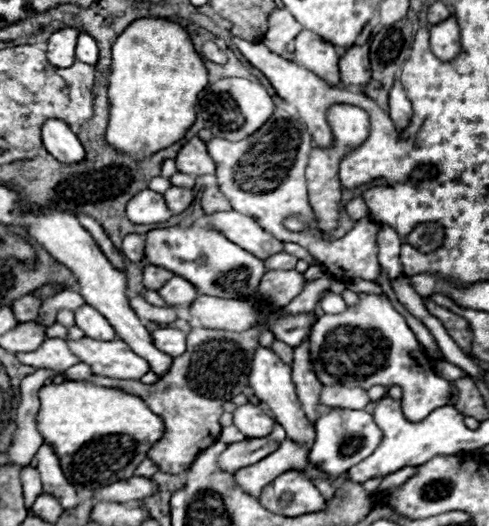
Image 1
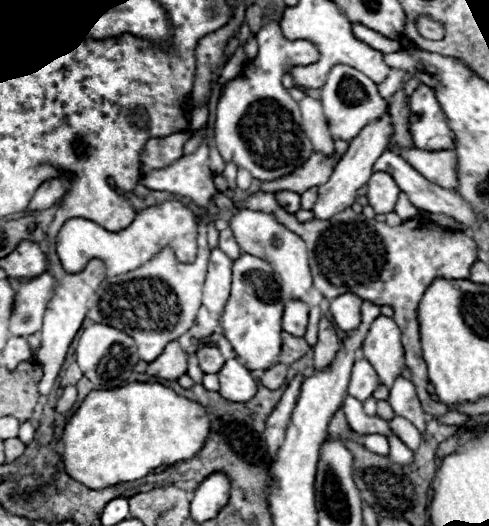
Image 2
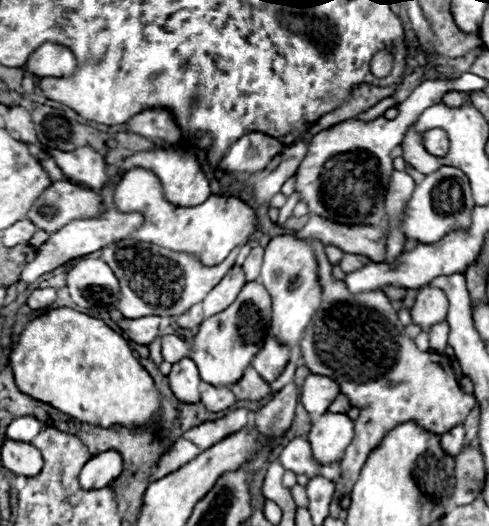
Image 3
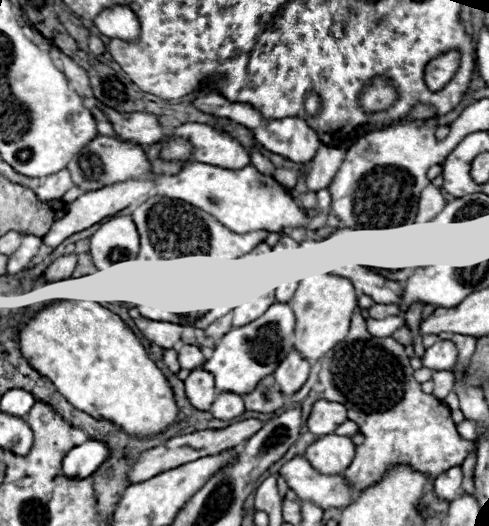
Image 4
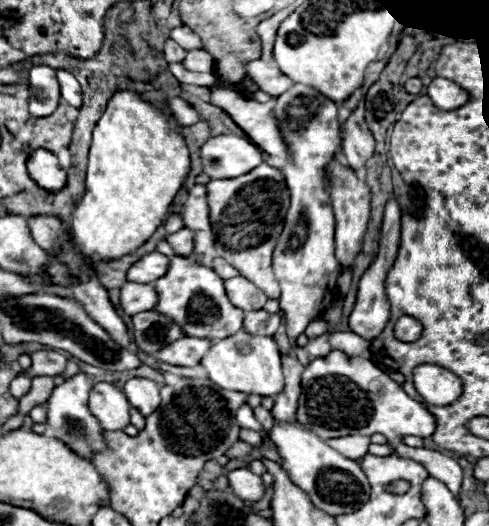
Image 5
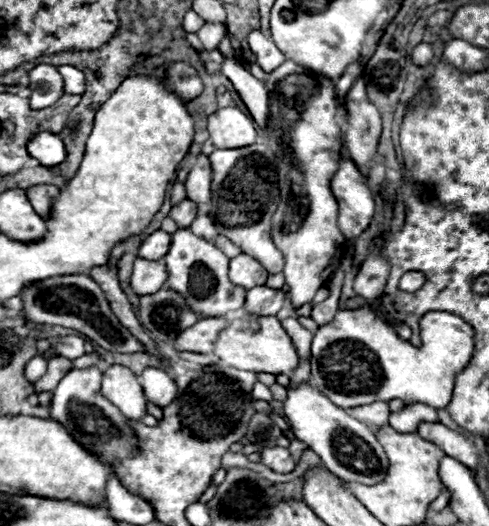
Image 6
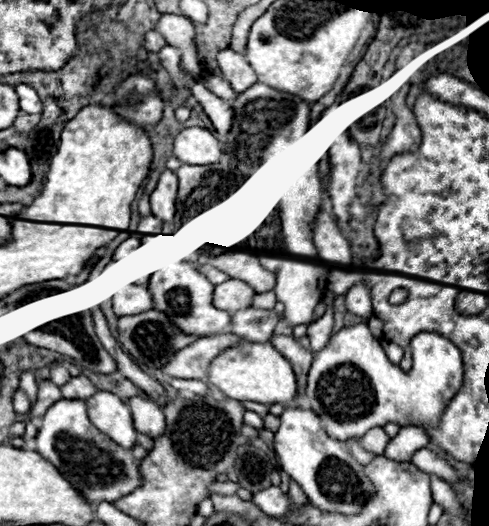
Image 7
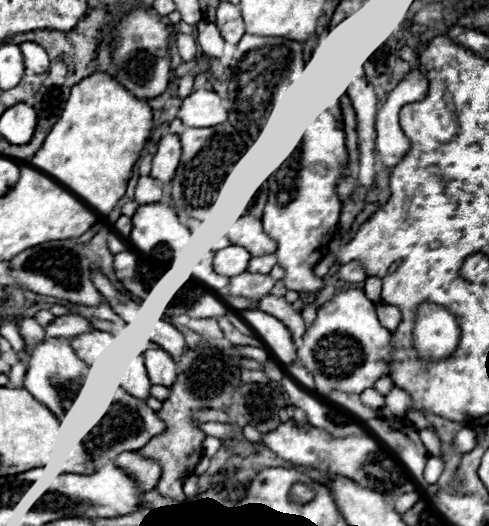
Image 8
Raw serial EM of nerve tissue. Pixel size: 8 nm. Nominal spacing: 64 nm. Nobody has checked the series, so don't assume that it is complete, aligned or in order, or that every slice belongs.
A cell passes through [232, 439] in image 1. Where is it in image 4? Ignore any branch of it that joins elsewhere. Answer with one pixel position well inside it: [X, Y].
[445, 382]

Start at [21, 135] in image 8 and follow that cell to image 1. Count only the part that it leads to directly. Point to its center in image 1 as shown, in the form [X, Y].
[62, 143]

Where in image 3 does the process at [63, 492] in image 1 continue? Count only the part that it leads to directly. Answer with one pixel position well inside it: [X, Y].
[477, 516]

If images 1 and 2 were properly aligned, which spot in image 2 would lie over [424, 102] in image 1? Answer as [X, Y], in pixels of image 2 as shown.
[22, 180]

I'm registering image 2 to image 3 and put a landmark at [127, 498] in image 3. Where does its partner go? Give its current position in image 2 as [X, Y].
[245, 513]

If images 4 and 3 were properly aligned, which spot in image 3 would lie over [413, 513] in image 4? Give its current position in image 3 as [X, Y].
[420, 479]

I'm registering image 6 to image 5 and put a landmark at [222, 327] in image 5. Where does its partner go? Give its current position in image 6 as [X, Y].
[227, 307]

